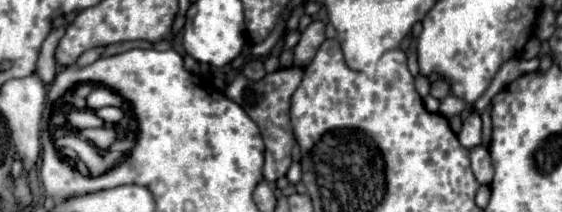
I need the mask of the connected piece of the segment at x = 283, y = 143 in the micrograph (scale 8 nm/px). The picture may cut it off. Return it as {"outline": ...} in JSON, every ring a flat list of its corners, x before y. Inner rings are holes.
{"outline":[[302,67,278,69,274,73,268,73,260,81,246,79,240,73,226,89,226,97,236,101,248,113,248,117,252,117,252,121,260,127,260,133,262,133,262,139,266,145,266,153,264,153,264,179,266,181,276,181,276,179,284,177,292,163,290,151,294,147,294,133,292,133,292,125,290,125,290,97,296,91,296,87,300,85,302,77,304,77]]}

